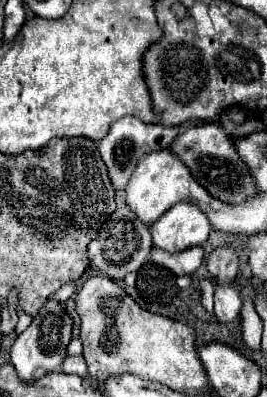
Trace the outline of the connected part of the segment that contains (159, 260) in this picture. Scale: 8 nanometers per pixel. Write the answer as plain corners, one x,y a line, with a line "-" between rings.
157,247
151,249
151,261
161,265
161,267
171,269
175,275
193,275
199,269
199,265
201,265
201,261
204,261
204,258
203,247
191,247
187,251
175,253
175,255
159,251

